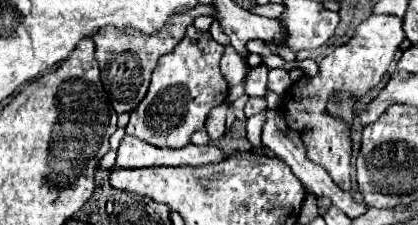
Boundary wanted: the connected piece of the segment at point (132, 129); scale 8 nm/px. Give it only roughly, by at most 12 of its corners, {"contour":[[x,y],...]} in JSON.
{"contour":[[188,26],[126,134],[186,146],[228,98],[224,46]]}

